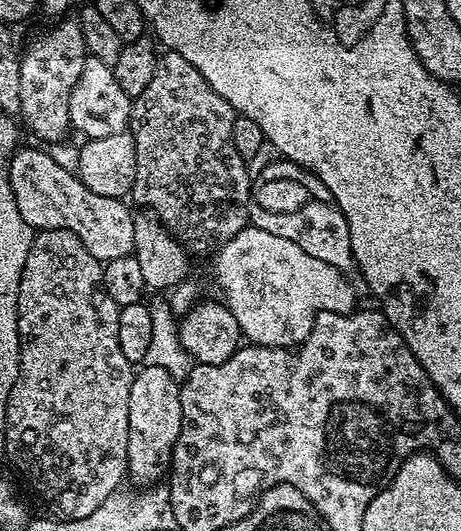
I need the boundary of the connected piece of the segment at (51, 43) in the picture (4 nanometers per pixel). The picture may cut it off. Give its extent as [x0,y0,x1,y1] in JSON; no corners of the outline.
[19,17,89,143]

